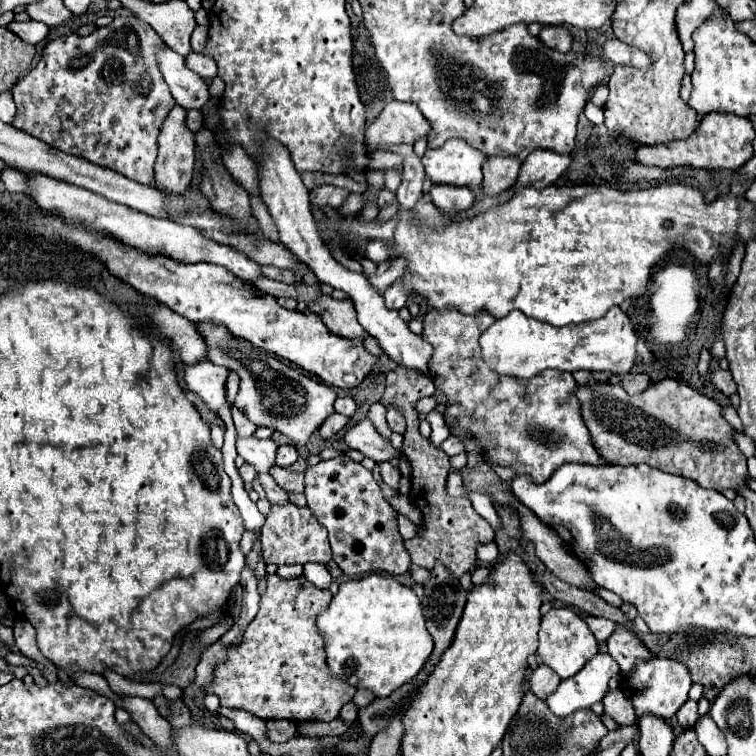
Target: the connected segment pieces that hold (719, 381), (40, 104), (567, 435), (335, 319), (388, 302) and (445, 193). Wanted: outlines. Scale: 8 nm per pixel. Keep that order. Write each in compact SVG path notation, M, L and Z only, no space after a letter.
M721 368L713 370L711 382L713 382L725 396L733 396L733 394L737 392L737 384L735 384L735 380L733 380L733 376L731 376L729 370L721 370Z
M117 16L109 26L97 28L89 36L69 34L51 40L45 46L39 64L11 88L17 104L13 126L57 150L111 168L141 184L151 184L159 130L165 116L175 106L169 86L157 68L157 48L163 46L157 32L143 20L137 20L137 16Z
M431 310L423 318L423 338L433 344L435 352L429 362L429 372L435 376L435 384L447 396L447 412L445 420L457 420L457 434L471 432L489 452L489 458L517 472L517 476L529 476L533 482L541 484L549 480L549 476L565 462L581 462L581 464L603 464L601 456L595 452L587 426L579 412L579 400L575 398L575 380L569 372L541 372L541 376L533 376L533 380L517 380L515 376L497 376L481 358L479 336L489 324L495 322L495 316L489 312L479 312L475 316L463 316L461 312L449 310Z
M323 294L321 300L317 300L315 304L309 306L309 310L321 314L325 326L335 336L353 340L355 344L365 344L365 340L369 338L369 334L357 322L357 312L355 312L353 302L349 298L333 300L331 296Z
M397 280L397 282L393 284L393 288L389 288L389 290L383 294L383 298L385 298L385 306L387 306L387 308L401 310L401 308L405 306L407 294L403 292L403 286L401 286L401 282Z
M433 184L429 196L443 212L467 210L473 204L473 192L469 188L449 188L449 184Z

